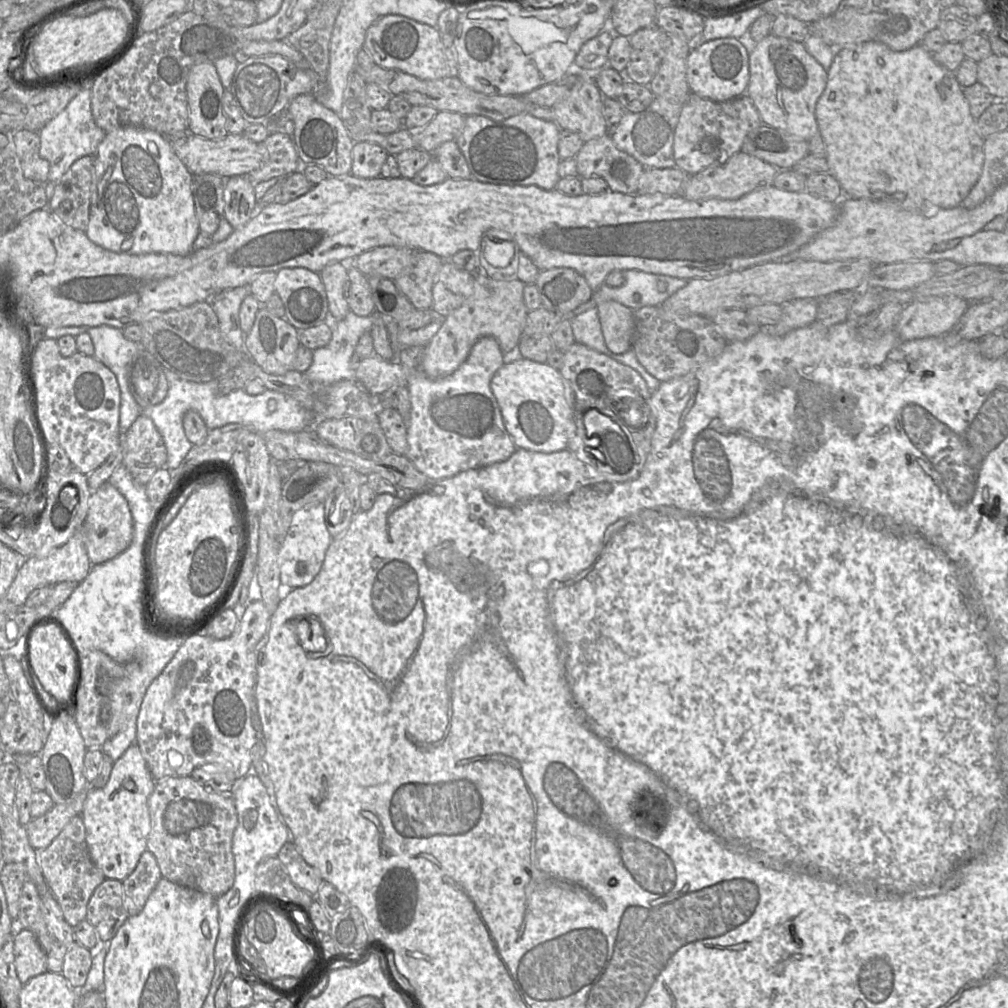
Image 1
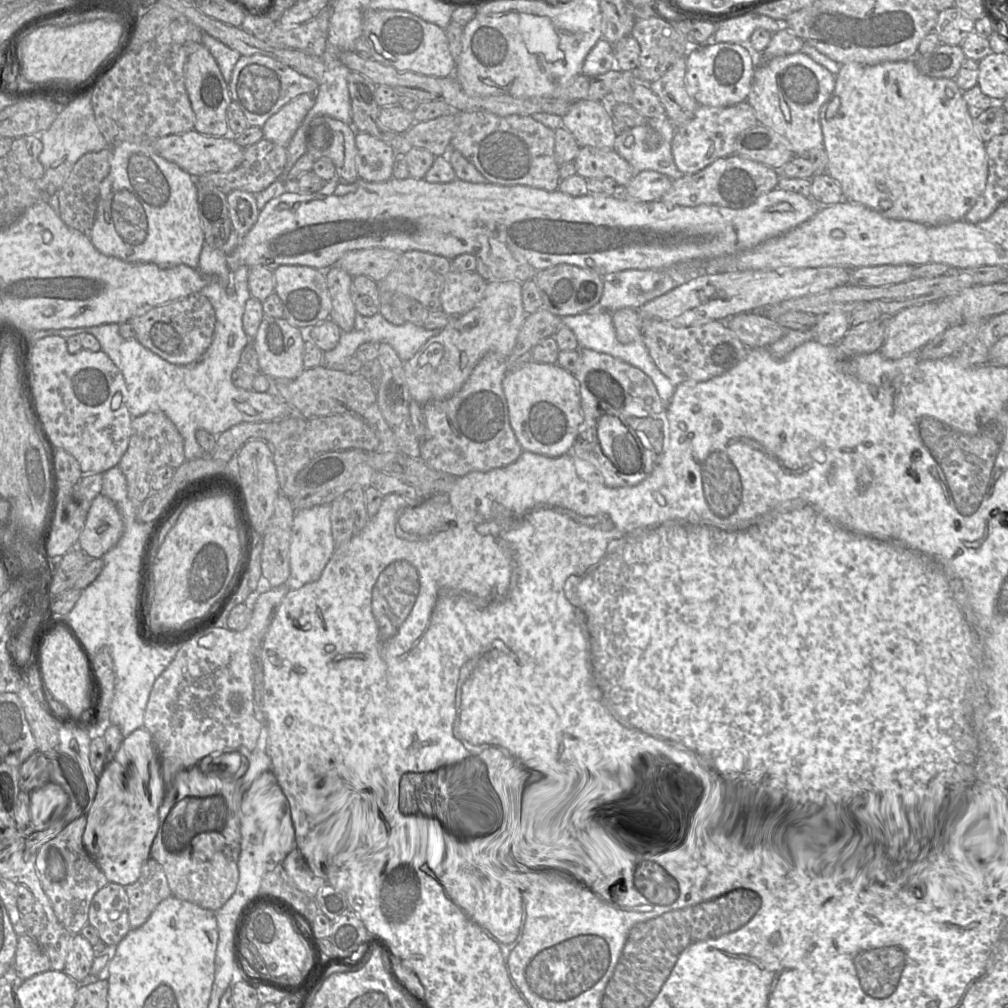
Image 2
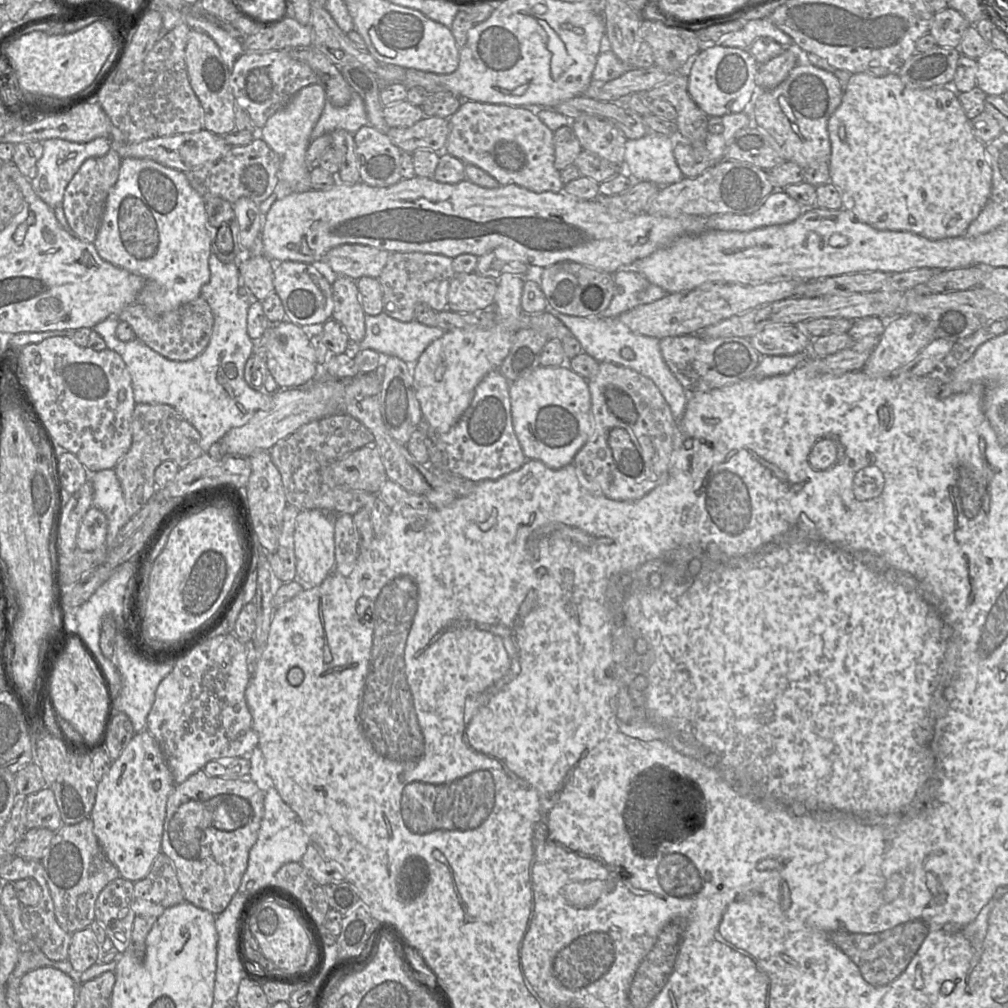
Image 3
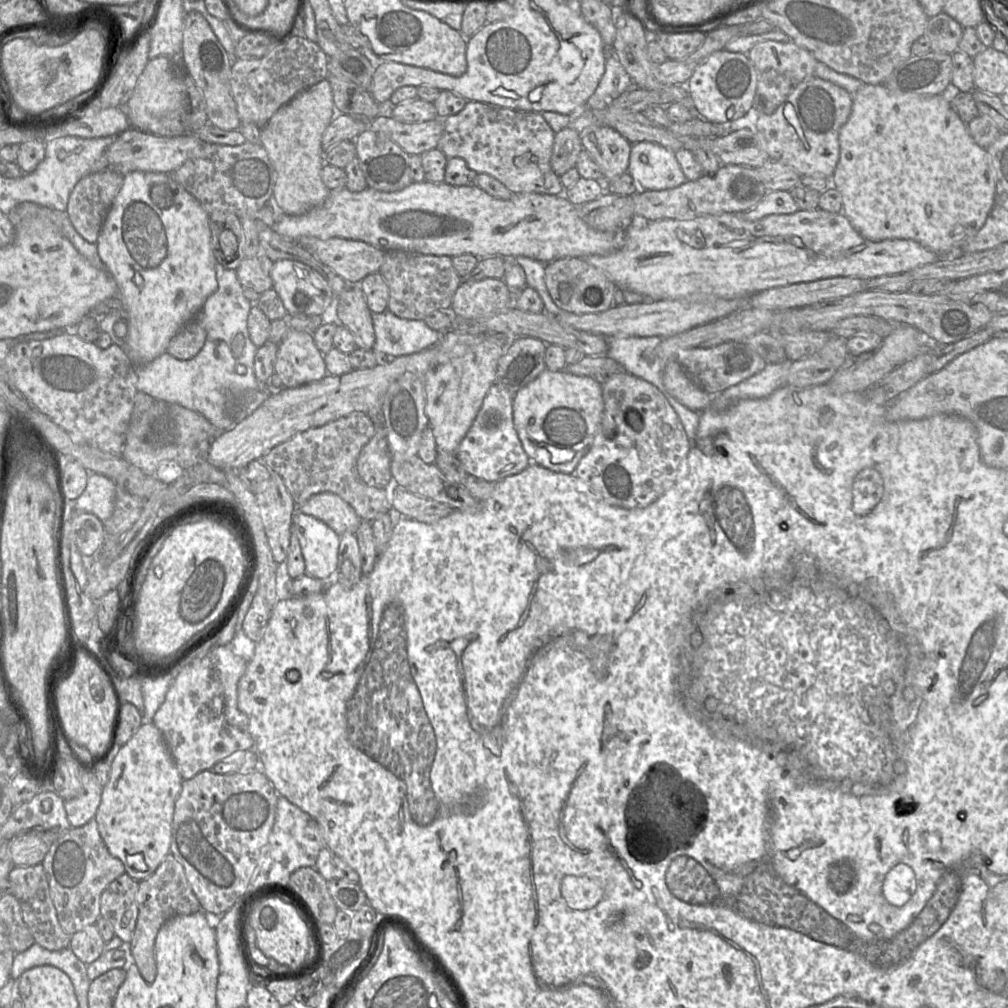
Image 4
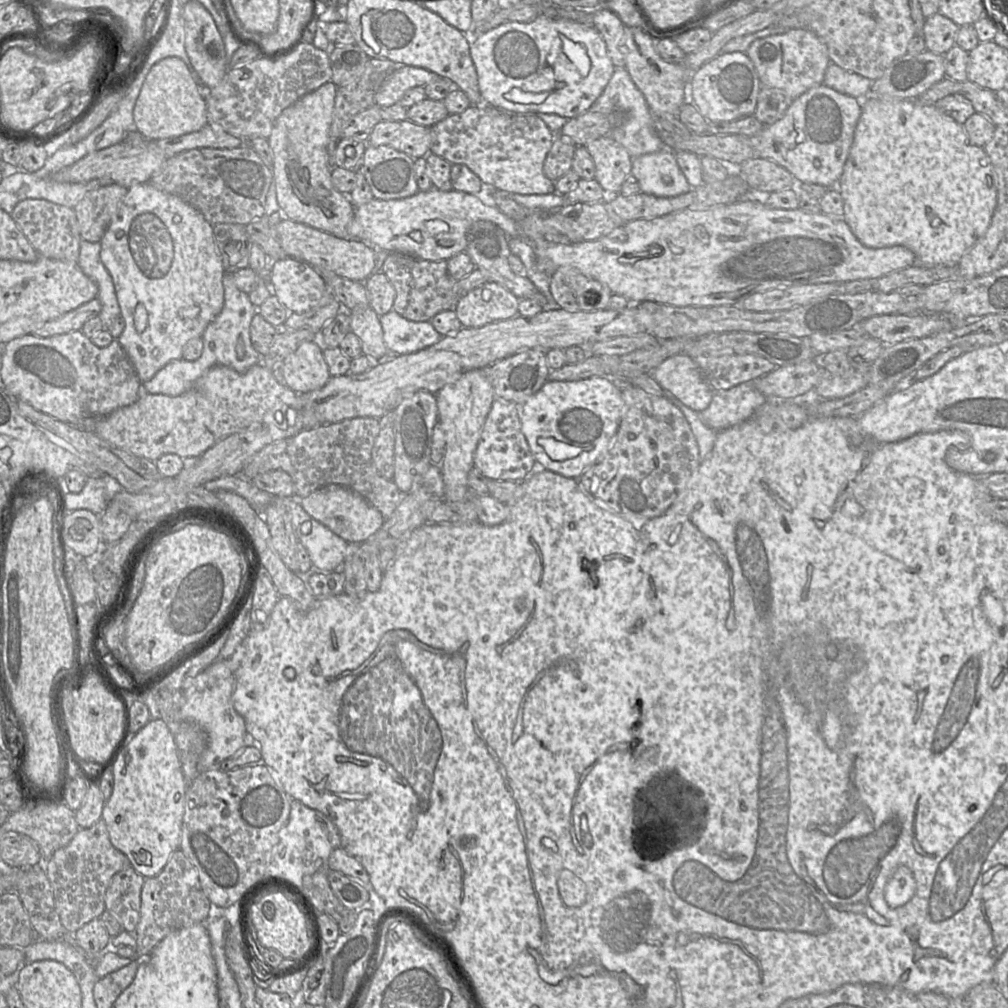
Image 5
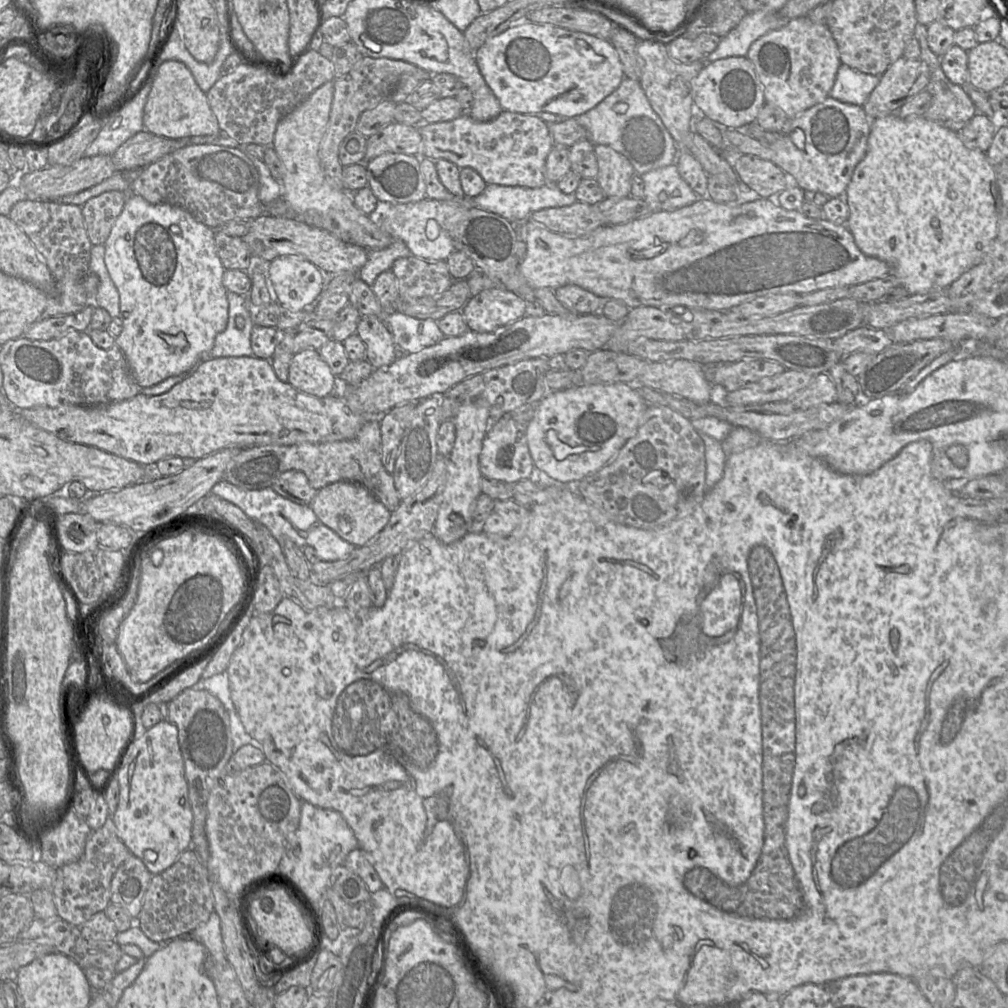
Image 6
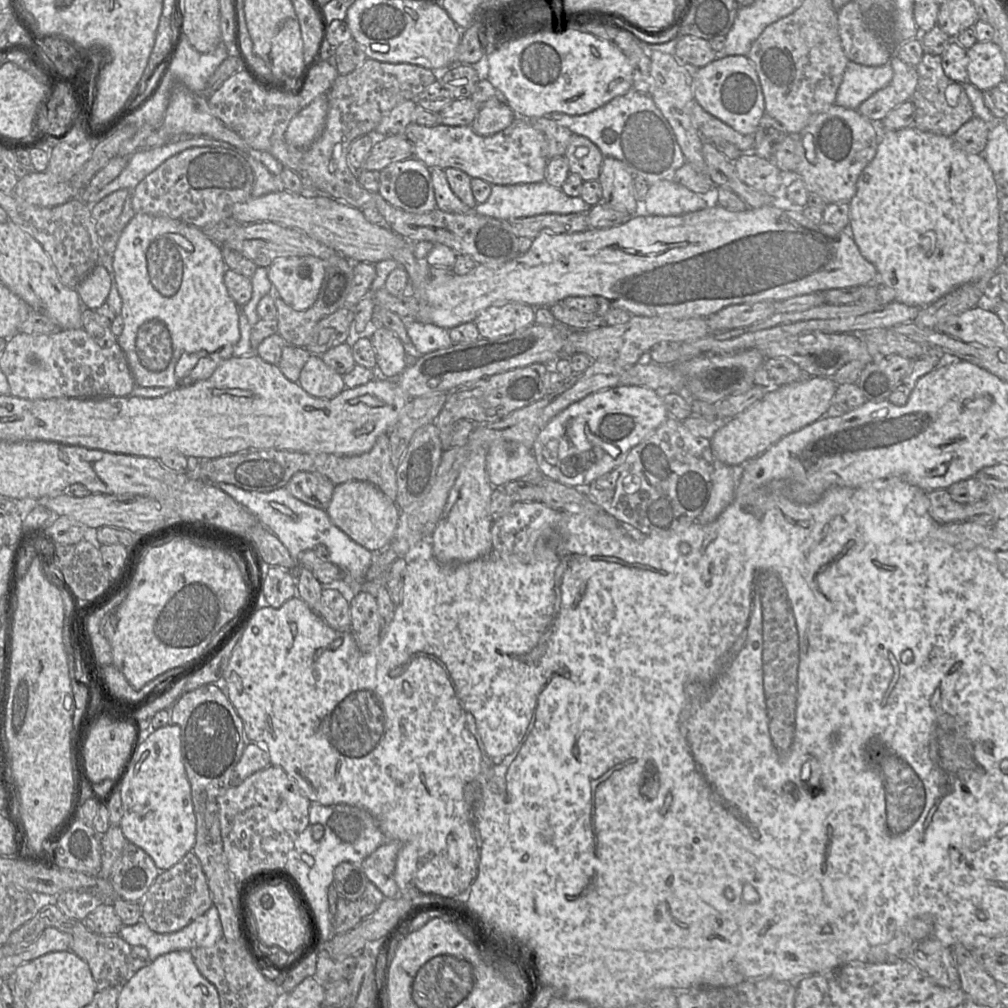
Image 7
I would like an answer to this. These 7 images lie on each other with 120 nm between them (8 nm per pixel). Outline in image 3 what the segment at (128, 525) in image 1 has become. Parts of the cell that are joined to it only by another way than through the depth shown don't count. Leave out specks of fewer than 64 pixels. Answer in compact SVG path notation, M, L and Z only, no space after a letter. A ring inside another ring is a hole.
M92 506L84 515L76 538L76 546L84 552L94 551L104 545L107 534L107 519L96 507Z

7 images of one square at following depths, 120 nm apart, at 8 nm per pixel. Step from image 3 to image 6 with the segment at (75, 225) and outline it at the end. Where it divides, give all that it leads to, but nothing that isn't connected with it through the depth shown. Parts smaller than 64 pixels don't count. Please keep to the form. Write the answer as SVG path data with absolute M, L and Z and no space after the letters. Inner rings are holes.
M114 190L90 198L81 207L92 245L105 243L124 204L125 192Z

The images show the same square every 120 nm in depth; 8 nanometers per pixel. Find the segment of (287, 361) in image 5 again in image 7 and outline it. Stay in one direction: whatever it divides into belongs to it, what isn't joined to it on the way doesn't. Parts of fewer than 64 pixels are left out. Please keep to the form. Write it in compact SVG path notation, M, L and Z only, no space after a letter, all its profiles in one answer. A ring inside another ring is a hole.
M316 354L310 355L297 383L309 395L323 399L333 398L346 388L343 375L327 366Z

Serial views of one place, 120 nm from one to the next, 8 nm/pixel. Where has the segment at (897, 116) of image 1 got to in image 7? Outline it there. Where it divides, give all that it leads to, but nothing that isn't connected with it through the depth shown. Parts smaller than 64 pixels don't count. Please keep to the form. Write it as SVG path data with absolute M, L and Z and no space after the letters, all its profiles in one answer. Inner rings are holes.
M913 126L895 131L881 131L876 154L859 175L855 195L848 204L850 236L861 255L876 267L877 282L894 289L895 301L909 306L926 307L956 287L975 281L986 272L996 270L998 266L999 201L994 173L982 155L967 153L955 143L952 137L923 132Z

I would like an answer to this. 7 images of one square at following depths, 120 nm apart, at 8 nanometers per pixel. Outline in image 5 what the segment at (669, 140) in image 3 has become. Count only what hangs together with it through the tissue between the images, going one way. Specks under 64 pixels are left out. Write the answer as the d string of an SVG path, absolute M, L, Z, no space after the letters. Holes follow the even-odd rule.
M670 149L633 158L631 175L637 179L640 192L657 197L675 197L692 189Z

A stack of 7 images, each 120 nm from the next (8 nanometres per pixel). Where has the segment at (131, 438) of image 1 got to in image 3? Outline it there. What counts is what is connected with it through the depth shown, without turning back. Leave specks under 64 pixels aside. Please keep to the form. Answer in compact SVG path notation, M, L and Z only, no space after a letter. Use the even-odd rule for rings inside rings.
M136 403L131 418L131 435L129 450L114 468L121 484L129 518L157 491L154 472L162 462L171 460L179 468L183 468L205 453L200 446L200 433L181 413L167 404Z

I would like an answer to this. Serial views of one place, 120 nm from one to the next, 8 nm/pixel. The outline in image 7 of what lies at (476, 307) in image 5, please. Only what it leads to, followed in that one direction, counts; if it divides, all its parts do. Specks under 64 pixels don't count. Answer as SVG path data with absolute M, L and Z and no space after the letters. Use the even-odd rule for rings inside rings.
M520 302L490 306L476 317L474 323L481 337L497 339L534 324L537 308Z

